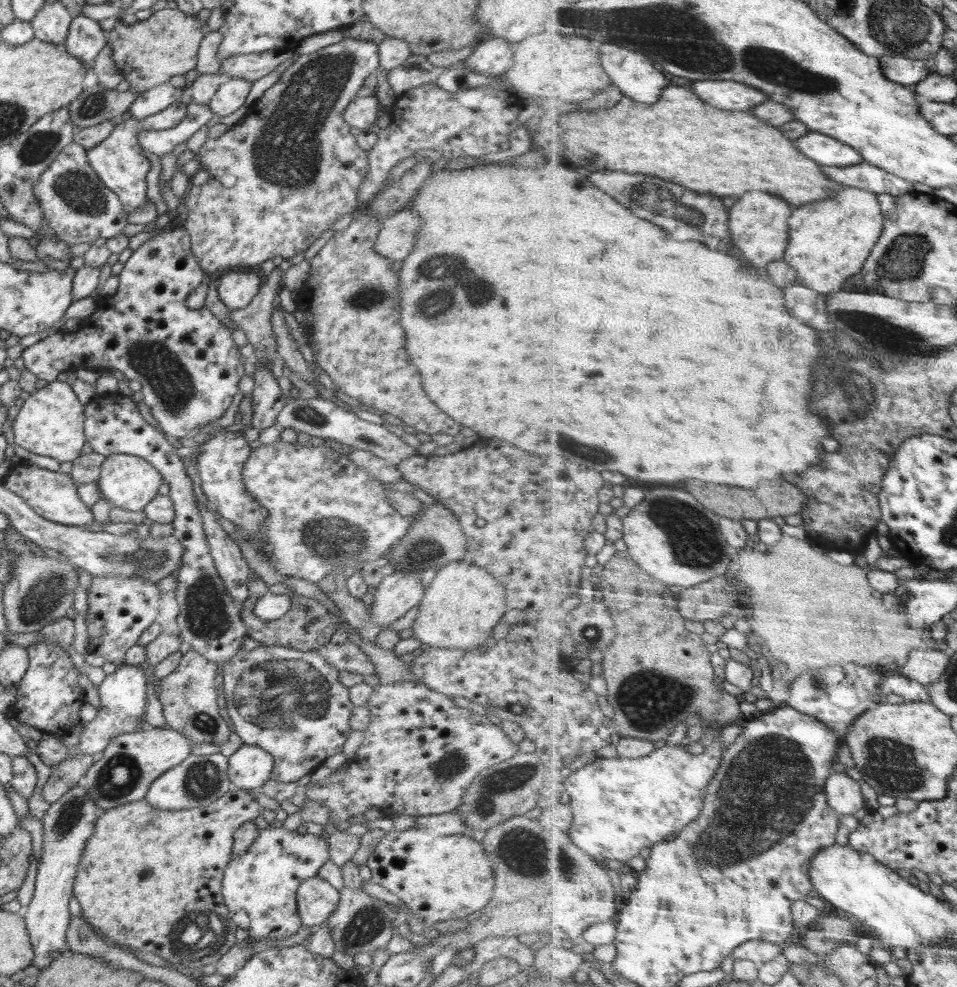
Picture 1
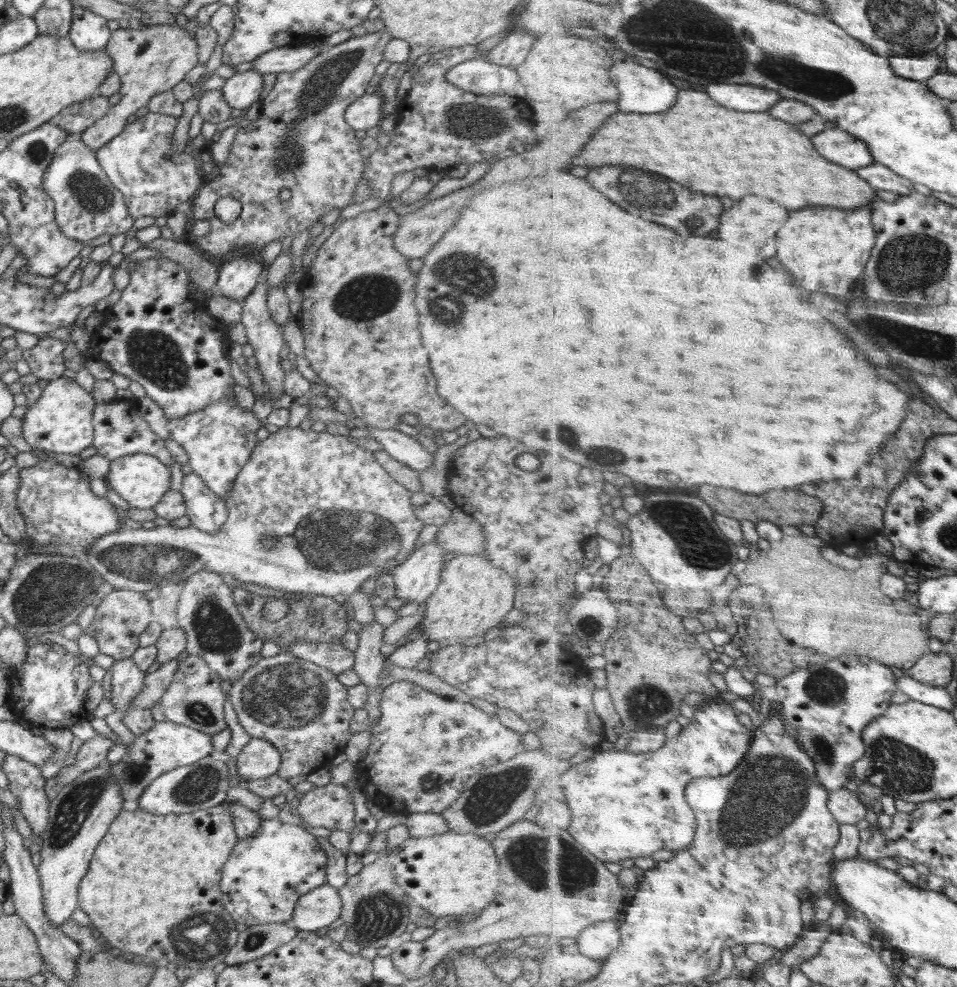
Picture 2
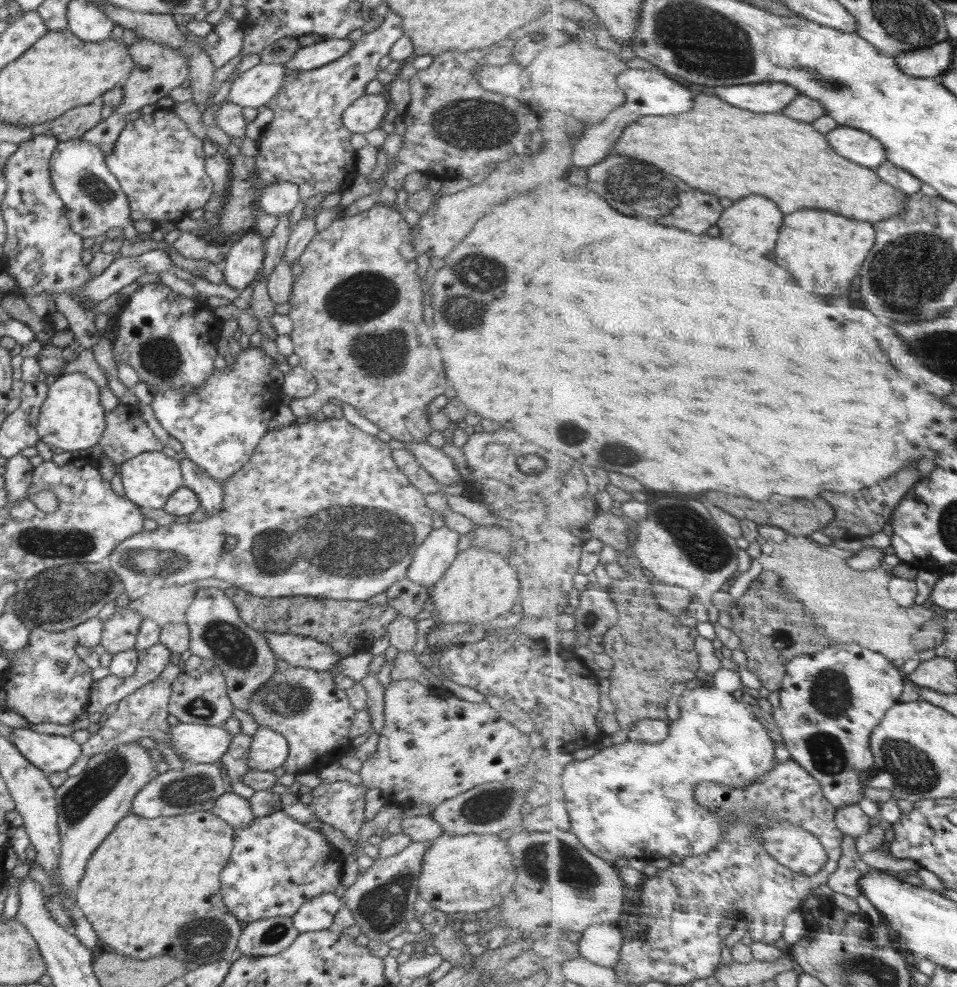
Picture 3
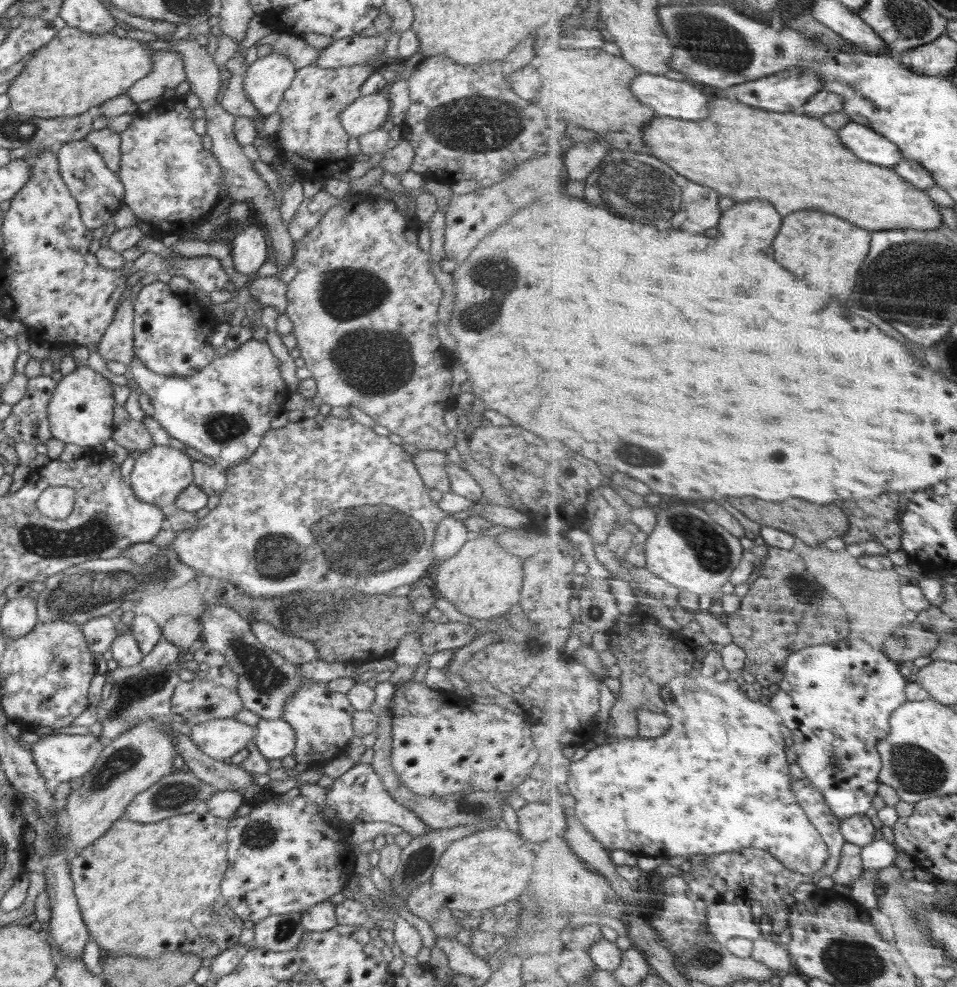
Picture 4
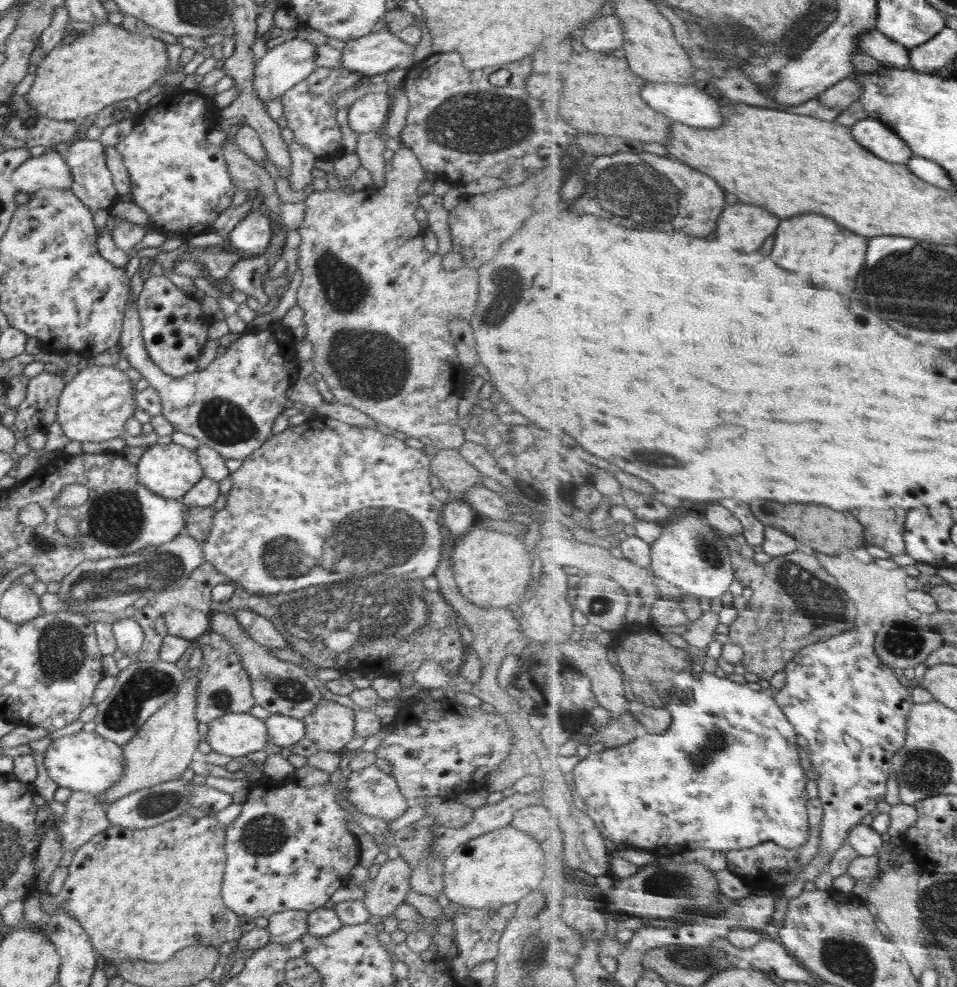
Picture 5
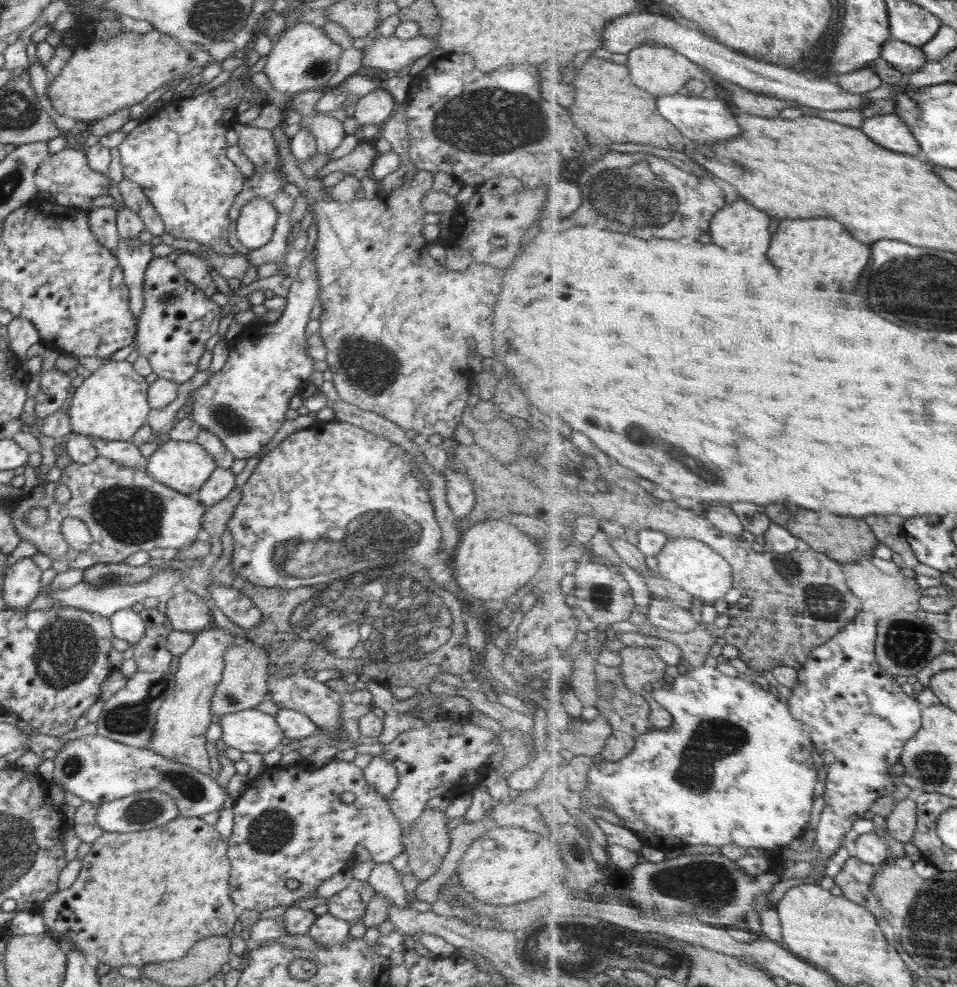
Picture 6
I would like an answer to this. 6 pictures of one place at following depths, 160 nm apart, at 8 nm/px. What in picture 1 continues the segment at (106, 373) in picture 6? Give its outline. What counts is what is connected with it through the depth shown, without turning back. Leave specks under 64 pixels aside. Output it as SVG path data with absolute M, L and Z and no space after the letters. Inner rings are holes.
M52 381L46 387L36 389L24 401L12 424L14 444L40 454L50 456L59 463L75 461L82 454L82 446L86 444L84 435L83 404L78 400L74 389L66 381Z

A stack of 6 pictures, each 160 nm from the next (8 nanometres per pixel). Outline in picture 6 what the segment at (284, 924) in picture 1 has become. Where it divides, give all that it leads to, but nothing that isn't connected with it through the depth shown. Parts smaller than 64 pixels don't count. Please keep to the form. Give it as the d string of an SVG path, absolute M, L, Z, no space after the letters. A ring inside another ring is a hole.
M336 759L330 761L326 766L322 768L311 768L311 764L306 760L290 764L286 767L274 767L266 768L258 778L249 783L246 790L238 800L235 800L233 806L234 813L234 827L232 830L232 836L227 842L227 857L229 858L231 869L229 872L229 891L230 899L234 902L236 909L242 910L255 910L258 913L262 913L266 909L297 906L298 902L302 899L310 899L316 896L316 889L320 886L321 882L332 878L333 874L345 870L344 868L350 868L350 864L354 862L355 849L358 846L364 847L369 850L371 854L371 860L375 863L391 862L391 860L398 854L403 852L403 844L401 843L402 830L398 826L398 820L392 812L389 810L389 801L380 797L373 787L366 779L364 779L364 772L360 768L357 768L354 762L341 762ZM344 792L351 792L356 797L356 800L352 804L344 804L341 800L341 794ZM294 882L296 886L293 889L288 889L289 883Z

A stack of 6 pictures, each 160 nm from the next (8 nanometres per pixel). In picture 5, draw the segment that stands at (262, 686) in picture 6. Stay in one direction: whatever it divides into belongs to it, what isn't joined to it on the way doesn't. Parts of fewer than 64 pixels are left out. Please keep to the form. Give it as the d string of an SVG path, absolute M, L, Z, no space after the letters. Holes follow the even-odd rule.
M214 631L209 634L201 634L196 638L194 644L202 649L202 667L204 668L196 672L196 675L199 676L199 685L195 692L195 715L199 722L205 725L225 714L249 712L255 706L252 683L250 675L241 663L238 651L221 634Z

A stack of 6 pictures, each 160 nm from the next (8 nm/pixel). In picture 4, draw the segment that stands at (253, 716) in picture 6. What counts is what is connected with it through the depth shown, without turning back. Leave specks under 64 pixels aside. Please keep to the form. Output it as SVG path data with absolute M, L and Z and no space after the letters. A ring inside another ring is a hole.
M218 718L185 727L192 742L210 758L224 761L253 740L256 727L235 718Z

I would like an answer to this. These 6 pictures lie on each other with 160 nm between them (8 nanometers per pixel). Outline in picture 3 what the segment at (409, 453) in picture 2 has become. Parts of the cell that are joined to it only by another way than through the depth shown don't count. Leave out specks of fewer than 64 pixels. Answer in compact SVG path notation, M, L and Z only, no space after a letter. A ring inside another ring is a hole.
M426 441L417 443L407 442L404 444L405 448L416 457L420 466L438 482L448 486L456 482L464 482L454 467L452 457L442 453L438 447L430 445Z

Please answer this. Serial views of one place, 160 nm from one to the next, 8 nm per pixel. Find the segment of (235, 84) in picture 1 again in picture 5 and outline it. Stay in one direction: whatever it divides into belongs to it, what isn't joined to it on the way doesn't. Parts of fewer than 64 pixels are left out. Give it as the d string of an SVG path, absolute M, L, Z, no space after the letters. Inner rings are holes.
M297 37L266 51L266 54L255 62L253 89L257 97L263 102L270 102L271 99L280 98L292 86L308 78L313 70L318 68L315 63L317 57L317 46L298 39Z

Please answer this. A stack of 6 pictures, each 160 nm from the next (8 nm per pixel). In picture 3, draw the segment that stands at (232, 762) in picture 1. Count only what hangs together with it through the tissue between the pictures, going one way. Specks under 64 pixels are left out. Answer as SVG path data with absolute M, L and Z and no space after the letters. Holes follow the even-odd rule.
M260 726L251 736L248 767L256 771L274 771L286 763L288 753L286 737L267 726Z

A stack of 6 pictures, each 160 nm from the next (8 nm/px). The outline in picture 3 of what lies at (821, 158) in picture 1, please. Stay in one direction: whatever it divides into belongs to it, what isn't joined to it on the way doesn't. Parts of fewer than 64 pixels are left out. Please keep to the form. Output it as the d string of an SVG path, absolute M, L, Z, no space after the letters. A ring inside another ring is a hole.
M840 125L828 134L838 154L872 169L889 160L889 151L880 138L853 126Z

